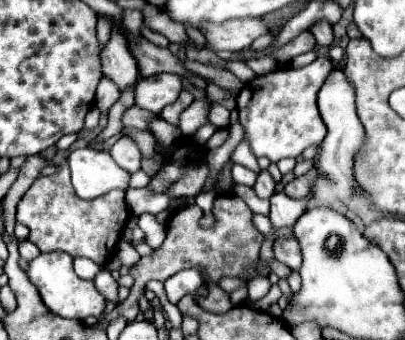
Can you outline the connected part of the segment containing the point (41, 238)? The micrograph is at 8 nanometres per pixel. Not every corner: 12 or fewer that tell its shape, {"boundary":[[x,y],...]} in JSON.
{"boundary":[[68,163],[38,177],[16,221],[46,251],[104,267],[130,219],[126,191],[80,199]]}

